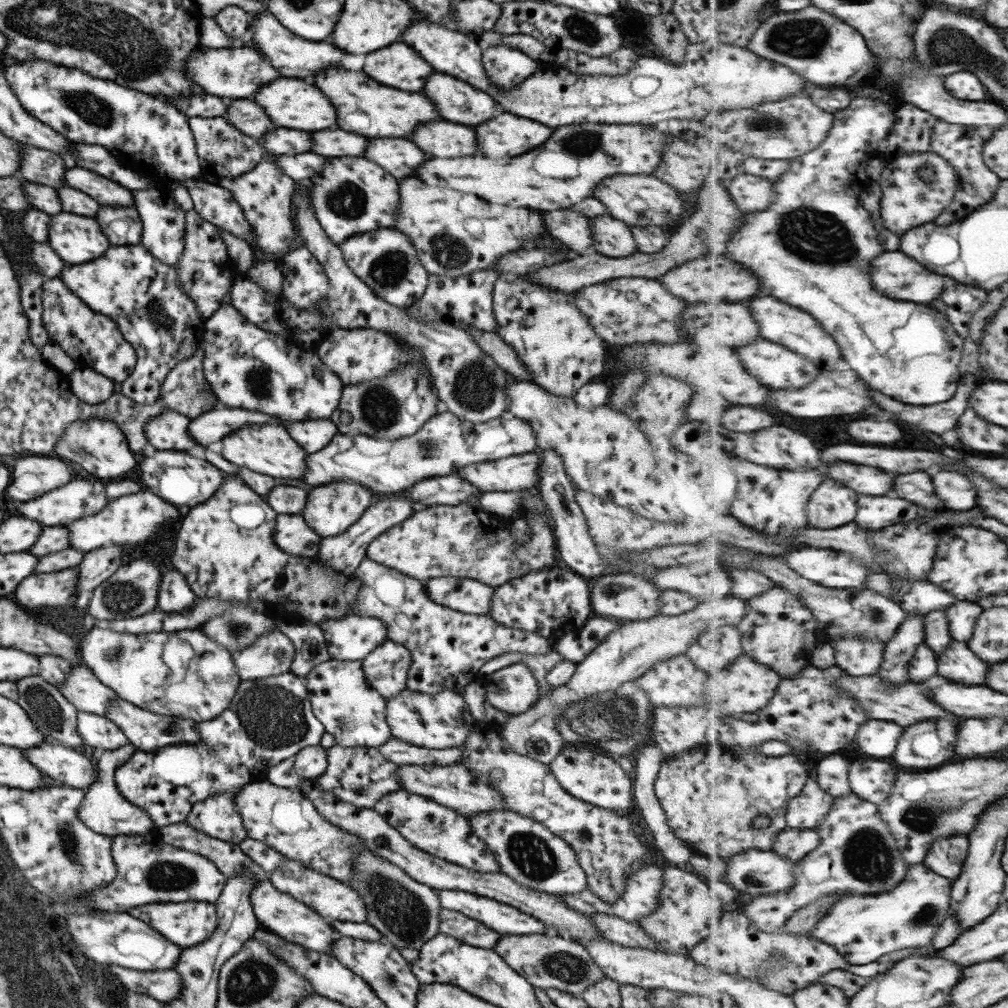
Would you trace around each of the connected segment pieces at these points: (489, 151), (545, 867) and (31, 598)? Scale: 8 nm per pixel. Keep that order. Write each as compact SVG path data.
M506 113L478 126L476 134L480 152L484 156L512 158L546 142L552 134L552 128Z
M492 810L466 816L472 831L490 848L499 863L500 872L516 883L550 894L576 894L586 890L586 872L580 867L569 842L558 837L546 826L514 811Z
M77 567L53 573L32 573L18 583L16 591L10 597L16 604L28 608L76 606L78 579L80 570Z

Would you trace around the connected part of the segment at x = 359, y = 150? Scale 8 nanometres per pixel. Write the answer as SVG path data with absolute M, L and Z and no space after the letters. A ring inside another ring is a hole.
M322 130L314 132L312 136L312 150L325 157L364 156L368 148L368 138L344 130Z

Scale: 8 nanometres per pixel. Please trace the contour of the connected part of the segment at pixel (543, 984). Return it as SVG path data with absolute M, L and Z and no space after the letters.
M555 933L524 936L504 934L496 942L494 951L536 989L552 988L578 996L586 987L605 977L602 967L594 963L594 959L580 942L560 938Z

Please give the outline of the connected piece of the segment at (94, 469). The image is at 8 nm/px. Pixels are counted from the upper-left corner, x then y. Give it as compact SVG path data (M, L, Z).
M98 418L70 422L70 426L66 426L64 434L58 438L52 455L63 460L66 458L66 462L80 464L84 470L96 474L98 478L118 478L136 466L136 458L130 450L126 434L114 422Z

